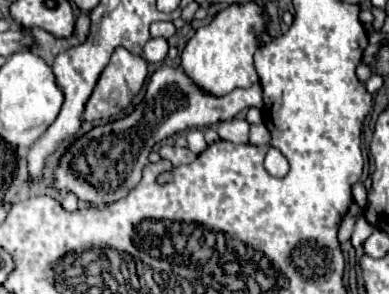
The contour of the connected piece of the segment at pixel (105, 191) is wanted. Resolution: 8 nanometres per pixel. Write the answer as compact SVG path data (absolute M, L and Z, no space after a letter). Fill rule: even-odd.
M164 63L152 73L144 101L136 105L130 115L106 125L92 127L66 149L60 165L54 171L54 189L58 193L74 193L80 201L86 201L94 207L120 201L138 185L142 169L150 163L148 155L156 143L184 129L212 127L214 123L234 119L244 107L262 107L260 85L252 85L250 89L234 89L228 95L216 97L200 91L200 87L196 87L196 83L184 75L182 67ZM120 121L138 121L138 125L120 131Z

